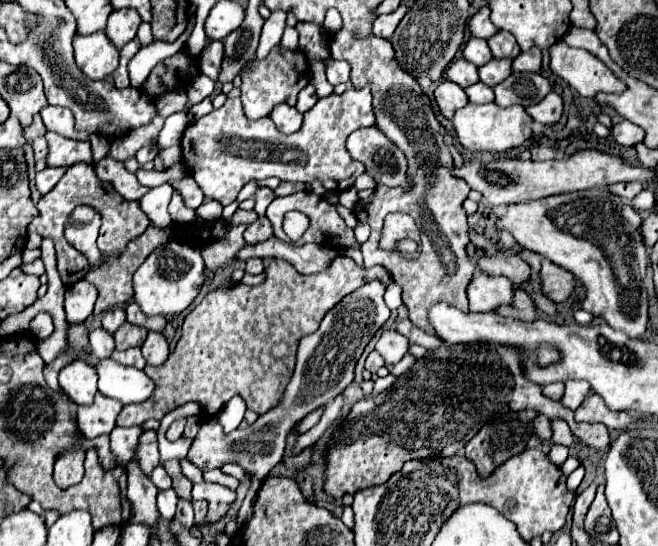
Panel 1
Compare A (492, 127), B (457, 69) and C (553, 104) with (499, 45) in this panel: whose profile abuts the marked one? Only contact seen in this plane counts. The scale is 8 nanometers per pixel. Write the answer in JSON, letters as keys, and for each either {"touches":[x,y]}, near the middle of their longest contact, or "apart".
{"A":"apart","B":"apart","C":"apart"}

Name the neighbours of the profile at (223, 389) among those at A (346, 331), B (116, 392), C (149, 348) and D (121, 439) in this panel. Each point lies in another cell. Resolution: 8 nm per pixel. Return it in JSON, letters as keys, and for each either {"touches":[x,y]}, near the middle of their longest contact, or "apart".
{"A":{"touches":[312,333]},"B":{"touches":[150,395]},"C":{"touches":[161,364]},"D":{"touches":[128,426]}}

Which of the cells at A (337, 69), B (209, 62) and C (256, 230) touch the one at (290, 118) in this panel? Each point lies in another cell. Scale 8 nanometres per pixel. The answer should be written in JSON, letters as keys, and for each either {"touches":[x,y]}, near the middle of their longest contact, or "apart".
{"A":"apart","B":"apart","C":"apart"}

